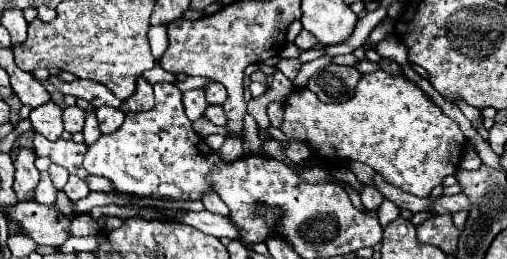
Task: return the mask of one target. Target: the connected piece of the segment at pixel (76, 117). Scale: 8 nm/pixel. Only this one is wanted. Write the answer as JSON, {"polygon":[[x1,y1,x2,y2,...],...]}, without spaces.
{"polygon":[[74,105,74,107,66,107,64,113,62,113,62,117,64,117,64,129,66,129,66,131,70,131,70,133,78,133,78,131,82,131,86,113,84,113,78,105]]}

